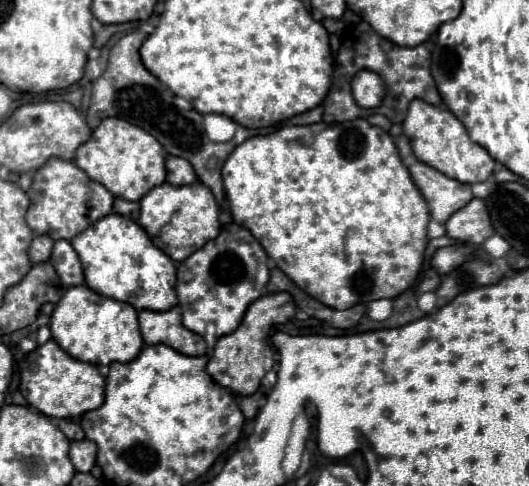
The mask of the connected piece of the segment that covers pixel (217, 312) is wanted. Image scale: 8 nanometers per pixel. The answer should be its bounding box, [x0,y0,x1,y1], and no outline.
[176,222,270,338]

